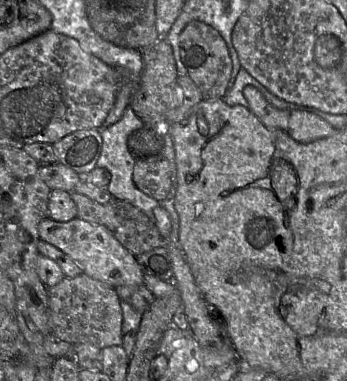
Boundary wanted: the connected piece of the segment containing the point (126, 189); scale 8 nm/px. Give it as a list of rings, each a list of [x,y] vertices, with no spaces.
[[[128,105],[121,118],[114,124],[100,129],[102,138],[102,150],[97,160],[96,167],[107,169],[111,174],[110,182],[107,186],[108,191],[114,198],[125,200],[145,212],[148,217],[154,222],[153,209],[157,207],[159,201],[146,195],[139,190],[132,179],[132,172],[135,163],[135,157],[128,148],[128,137],[133,132],[144,127],[143,121],[135,114],[133,109]]]

